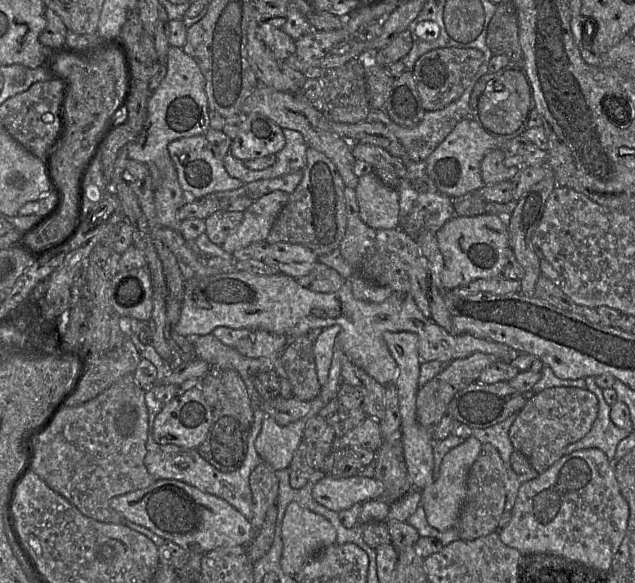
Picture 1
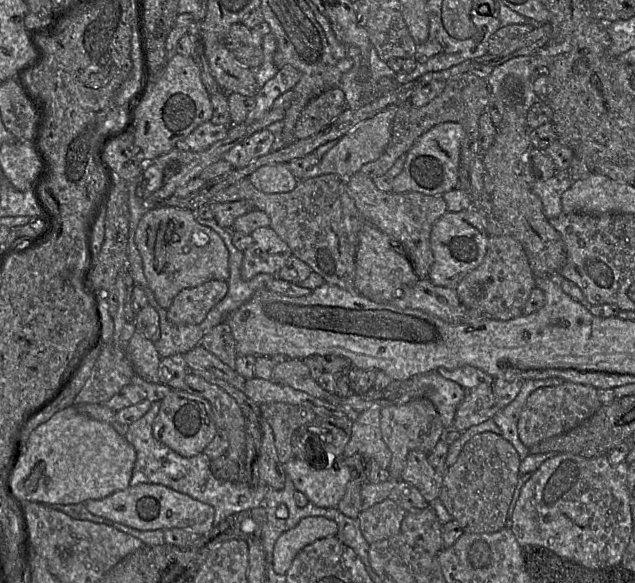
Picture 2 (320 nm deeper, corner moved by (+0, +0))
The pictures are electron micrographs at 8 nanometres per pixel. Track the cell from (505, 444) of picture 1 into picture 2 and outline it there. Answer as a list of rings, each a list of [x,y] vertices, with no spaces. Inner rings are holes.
[[[548,378],[544,380],[526,380],[521,382],[520,392],[517,397],[506,407],[502,408],[493,417],[493,420],[501,430],[501,436],[507,440],[517,451],[521,461],[529,455],[527,448],[518,435],[518,421],[531,393],[544,387],[556,387],[565,381],[559,378]]]

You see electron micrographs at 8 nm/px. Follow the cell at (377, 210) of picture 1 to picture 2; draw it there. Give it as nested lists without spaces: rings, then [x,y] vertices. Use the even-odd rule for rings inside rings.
[[[443,122],[422,134],[406,153],[402,171],[392,180],[392,192],[421,192],[441,195],[458,187],[460,147],[465,130],[458,122]]]

